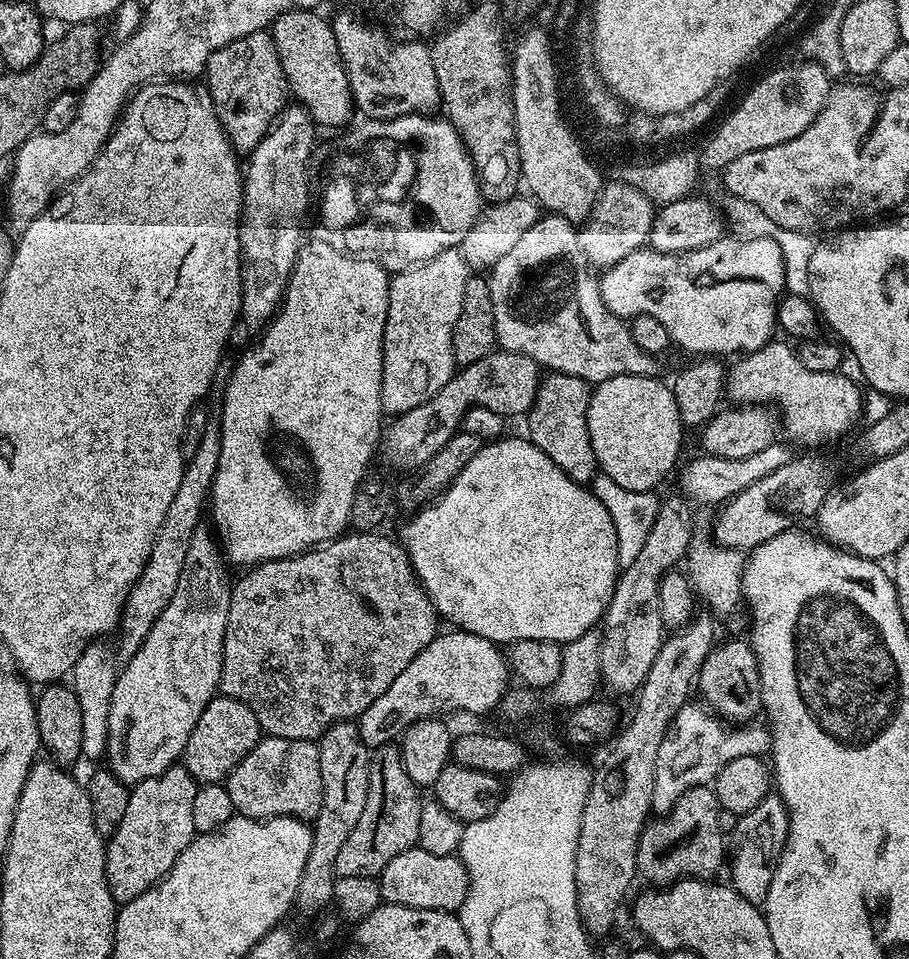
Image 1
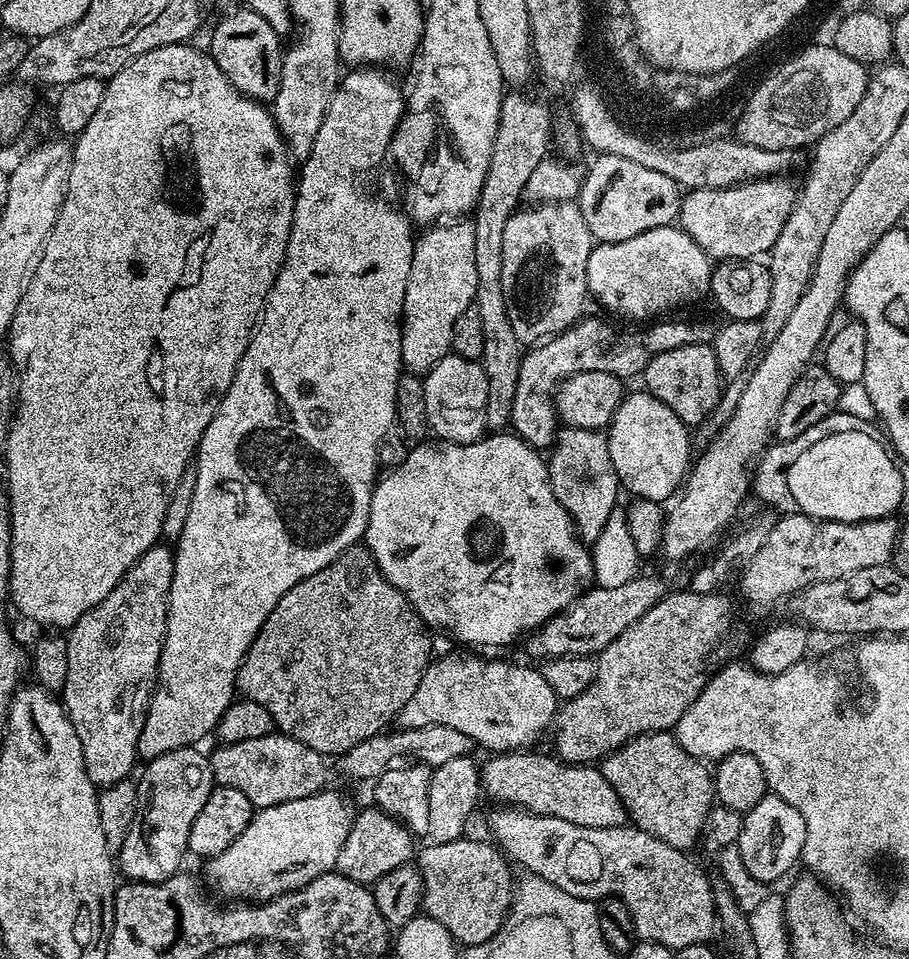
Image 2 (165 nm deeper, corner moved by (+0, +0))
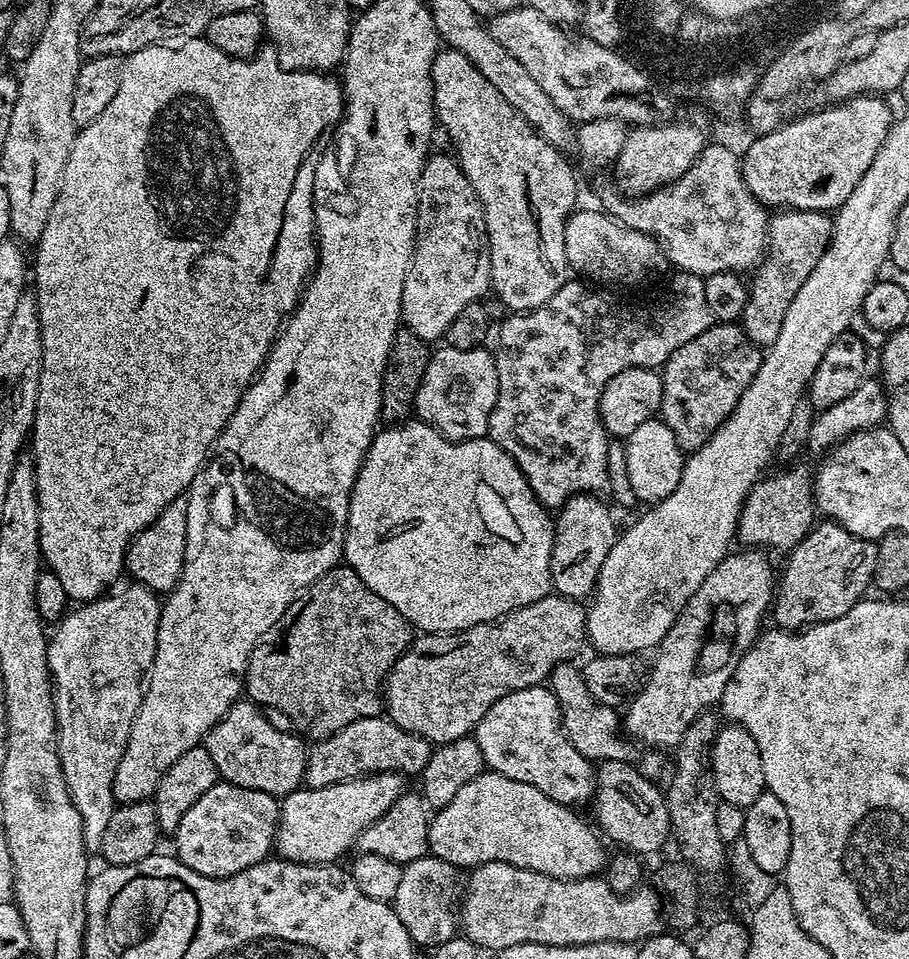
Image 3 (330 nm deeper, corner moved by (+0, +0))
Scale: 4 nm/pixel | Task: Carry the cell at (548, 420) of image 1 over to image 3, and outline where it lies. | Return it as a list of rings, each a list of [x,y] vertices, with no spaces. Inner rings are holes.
[[[596,494],[572,496],[554,516],[556,537],[550,562],[552,588],[572,600],[583,601],[584,596],[591,597],[595,593],[602,562],[606,562],[606,554],[610,554],[618,539],[616,520],[600,499]]]

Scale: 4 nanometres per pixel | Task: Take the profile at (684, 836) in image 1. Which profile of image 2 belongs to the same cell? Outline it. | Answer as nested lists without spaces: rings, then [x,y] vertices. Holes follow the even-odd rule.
[[[671,731],[647,732],[629,740],[623,748],[617,748],[611,756],[599,761],[600,773],[614,786],[614,790],[622,798],[631,823],[648,832],[654,838],[666,842],[675,848],[692,850],[692,847],[704,836],[708,815],[714,805],[714,776],[706,769],[705,761],[691,756],[676,741]]]

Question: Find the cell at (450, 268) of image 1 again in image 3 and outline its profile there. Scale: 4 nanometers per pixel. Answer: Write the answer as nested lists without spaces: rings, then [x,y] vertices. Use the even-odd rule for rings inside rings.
[[[429,155],[424,163],[420,179],[420,201],[416,207],[416,248],[412,251],[412,265],[406,274],[406,286],[402,286],[400,315],[403,327],[408,328],[425,342],[447,337],[450,322],[466,310],[466,306],[477,303],[480,295],[489,291],[492,283],[490,250],[488,249],[488,227],[484,221],[484,207],[476,196],[474,186],[458,163],[455,155]]]

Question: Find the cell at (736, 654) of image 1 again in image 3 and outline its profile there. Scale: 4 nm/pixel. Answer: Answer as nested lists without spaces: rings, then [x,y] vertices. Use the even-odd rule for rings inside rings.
[[[835,522],[817,523],[808,535],[800,539],[799,544],[787,553],[788,565],[784,568],[784,577],[779,577],[778,591],[774,596],[774,616],[776,612],[777,629],[786,632],[799,632],[811,628],[814,624],[830,622],[834,618],[845,616],[855,604],[865,599],[864,592],[873,583],[876,574],[876,544],[863,540],[847,532]]]

